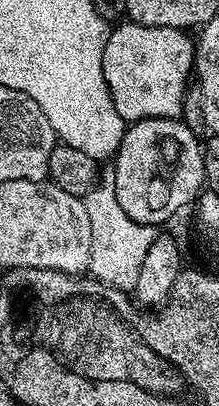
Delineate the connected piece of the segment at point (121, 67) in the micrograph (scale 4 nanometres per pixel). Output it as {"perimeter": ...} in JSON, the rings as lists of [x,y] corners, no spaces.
{"perimeter":[[[130,21],[119,24],[116,31],[114,28],[108,34],[103,54],[105,81],[117,113],[128,124],[142,119],[180,118],[183,99],[196,70],[196,40],[177,27],[146,27]]]}

